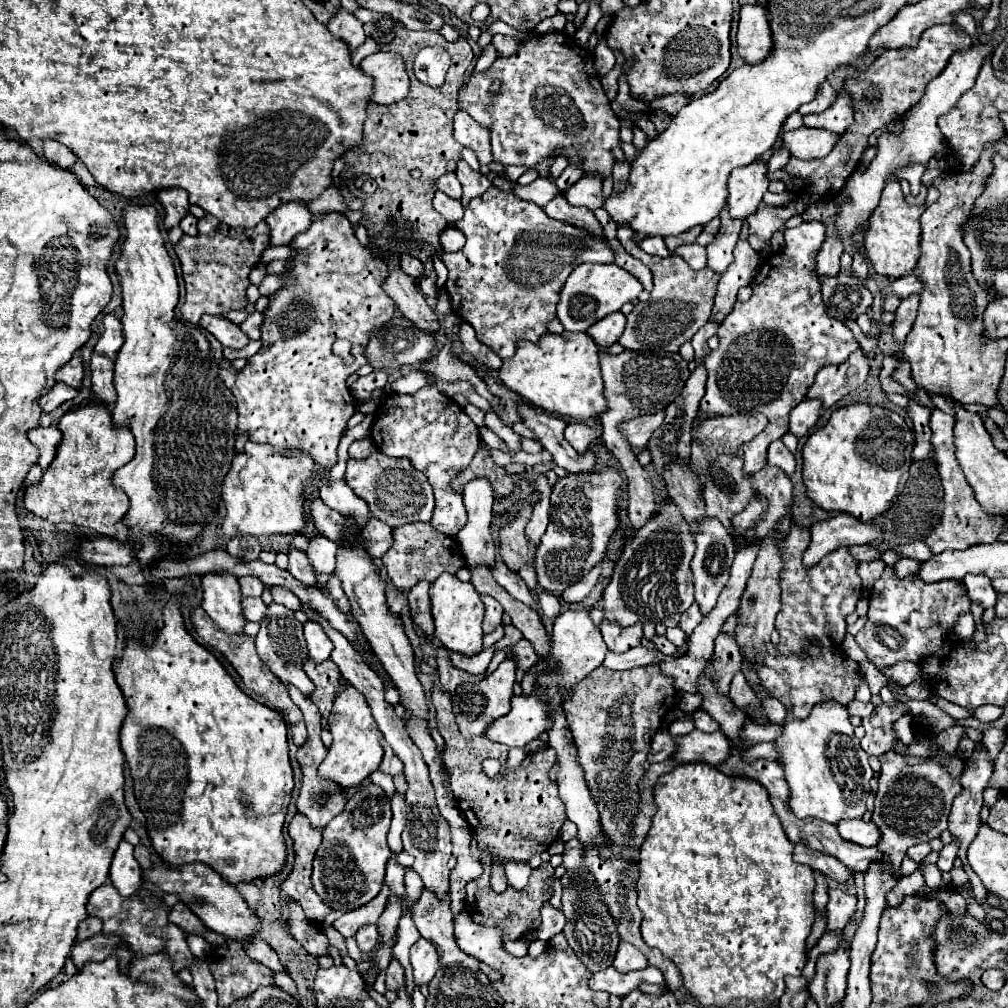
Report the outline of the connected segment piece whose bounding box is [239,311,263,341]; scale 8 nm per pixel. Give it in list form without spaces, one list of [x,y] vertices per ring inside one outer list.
[[[249,313],[249,317],[239,325],[241,331],[251,339],[251,341],[257,341],[259,339],[259,325],[263,321],[263,315],[261,313]]]

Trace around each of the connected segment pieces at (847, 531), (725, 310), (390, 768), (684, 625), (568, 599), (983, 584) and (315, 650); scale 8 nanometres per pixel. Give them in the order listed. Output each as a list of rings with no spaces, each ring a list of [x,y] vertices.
[[[837,513],[835,517],[819,521],[811,527],[811,543],[803,551],[803,565],[811,569],[821,561],[823,555],[835,551],[839,545],[865,545],[881,539],[881,535],[881,527],[873,523],[861,523],[859,519],[847,513]]]
[[[737,241],[733,257],[735,259],[727,267],[727,273],[723,273],[719,279],[719,289],[717,289],[713,313],[709,317],[713,323],[725,321],[725,317],[731,313],[731,309],[737,301],[737,291],[753,281],[757,267],[761,263],[759,253],[755,249],[751,249],[749,241]]]
[[[383,739],[381,741],[383,749],[385,749],[385,755],[383,755],[383,761],[381,761],[381,771],[383,773],[389,773],[389,775],[399,775],[403,771],[403,763],[399,761],[399,757],[395,757],[395,751],[387,745],[387,741]]]
[[[693,603],[683,615],[681,615],[681,621],[679,621],[679,627],[687,633],[687,635],[691,635],[693,633],[693,629],[695,629],[695,625],[699,625],[699,621],[703,619],[703,615],[701,615],[701,611],[699,611],[699,605],[697,603]]]
[[[597,565],[597,569],[593,569],[591,573],[587,573],[587,577],[583,577],[579,583],[571,585],[569,591],[561,593],[561,599],[563,599],[565,603],[579,603],[579,601],[593,589],[593,585],[597,583],[599,575],[601,575],[601,565]]]
[[[967,575],[963,579],[965,587],[967,587],[967,595],[973,601],[979,601],[985,609],[993,607],[997,601],[997,591],[991,585],[991,579],[987,575]]]
[[[307,621],[303,625],[303,631],[305,631],[305,641],[307,641],[309,655],[315,661],[319,661],[319,663],[323,663],[325,659],[329,659],[329,655],[333,651],[333,643],[327,637],[325,629],[319,623],[315,623],[315,621]]]

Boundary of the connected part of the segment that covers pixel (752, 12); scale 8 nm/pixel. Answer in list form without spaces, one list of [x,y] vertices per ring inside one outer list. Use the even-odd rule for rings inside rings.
[[[745,5],[739,11],[739,31],[737,31],[737,51],[745,63],[761,63],[771,55],[773,33],[761,5]]]

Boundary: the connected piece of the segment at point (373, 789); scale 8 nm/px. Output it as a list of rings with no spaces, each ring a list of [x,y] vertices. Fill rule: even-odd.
[[[369,783],[353,793],[345,803],[343,813],[325,825],[323,843],[313,861],[313,887],[327,907],[345,913],[359,909],[377,897],[385,879],[387,859],[391,857],[387,845],[389,823],[391,799],[379,785]]]

